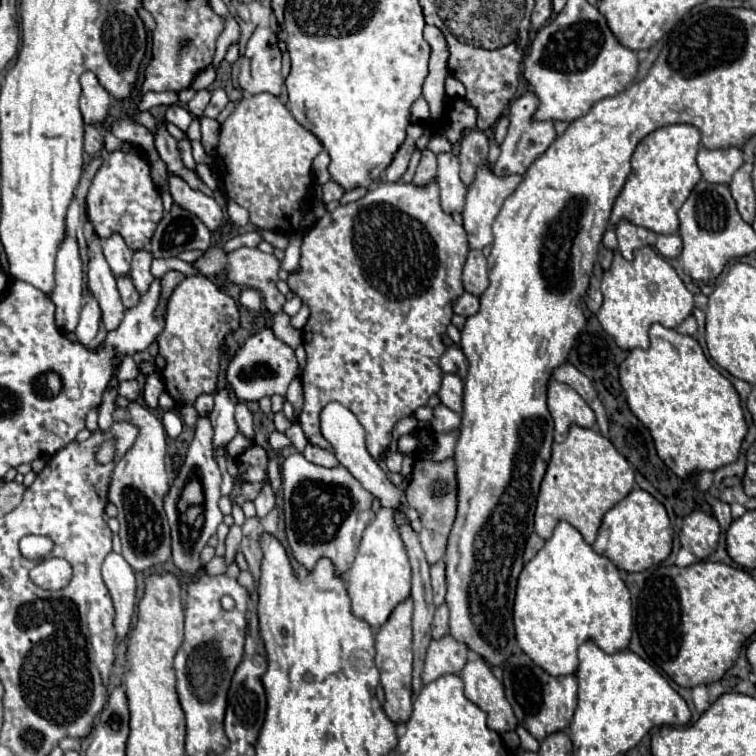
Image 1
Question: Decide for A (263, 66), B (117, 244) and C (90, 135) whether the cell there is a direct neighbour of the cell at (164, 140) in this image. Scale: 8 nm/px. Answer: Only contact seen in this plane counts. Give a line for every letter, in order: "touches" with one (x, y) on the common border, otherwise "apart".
A: apart
B: apart
C: apart

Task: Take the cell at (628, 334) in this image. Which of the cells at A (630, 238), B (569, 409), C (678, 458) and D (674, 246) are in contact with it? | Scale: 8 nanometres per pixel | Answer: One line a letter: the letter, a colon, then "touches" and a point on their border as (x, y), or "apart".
A: touches (633, 254)
B: apart
C: touches (648, 335)
D: touches (660, 253)

